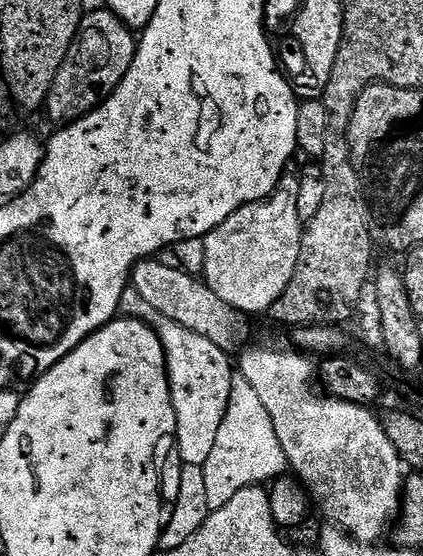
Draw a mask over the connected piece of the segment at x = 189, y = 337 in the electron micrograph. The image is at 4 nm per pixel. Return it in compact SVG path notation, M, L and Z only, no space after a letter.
M131 287L124 290L120 300L120 313L125 317L134 317L144 321L158 335L166 355L168 382L170 383L170 399L174 403L176 416L176 451L183 464L202 466L209 458L213 444L217 441L218 427L222 424L230 400L230 381L234 365L228 362L229 354L222 347L214 347L210 339L196 335L182 323L174 323L174 319L166 319L166 315L158 315L138 291Z

